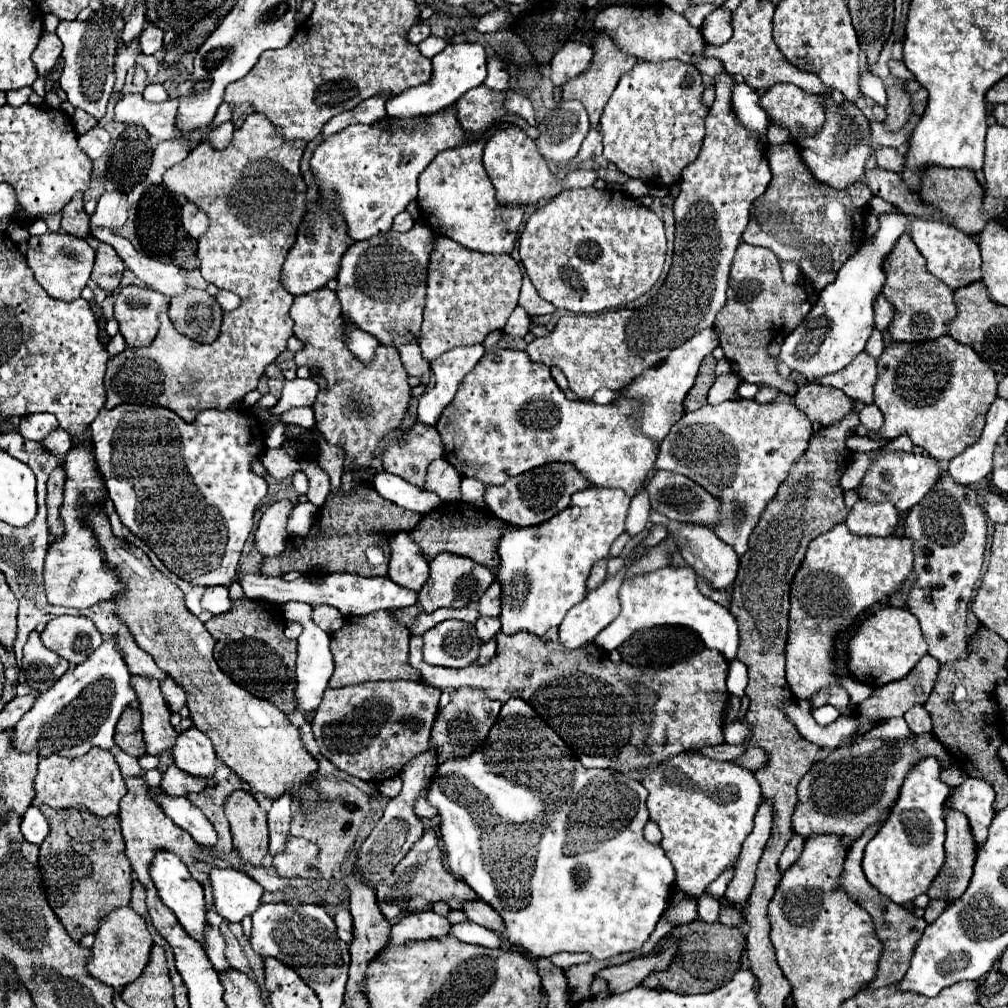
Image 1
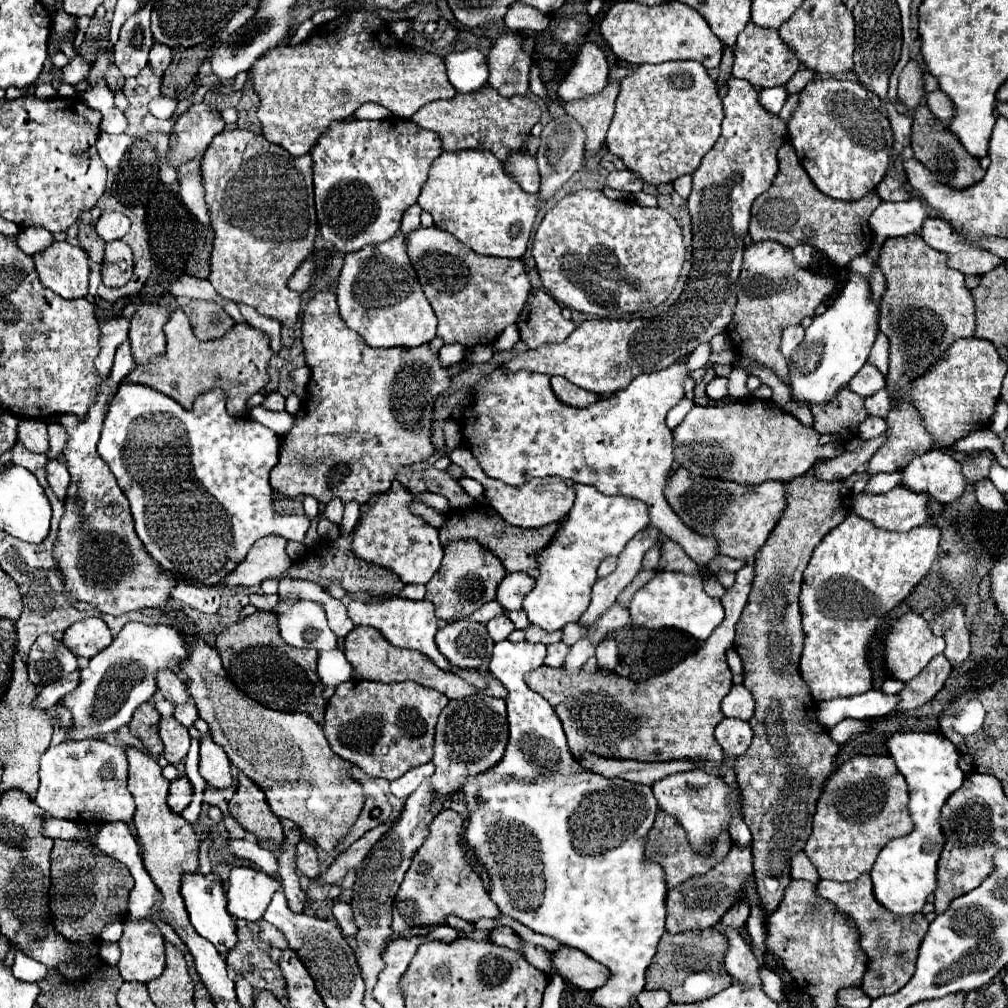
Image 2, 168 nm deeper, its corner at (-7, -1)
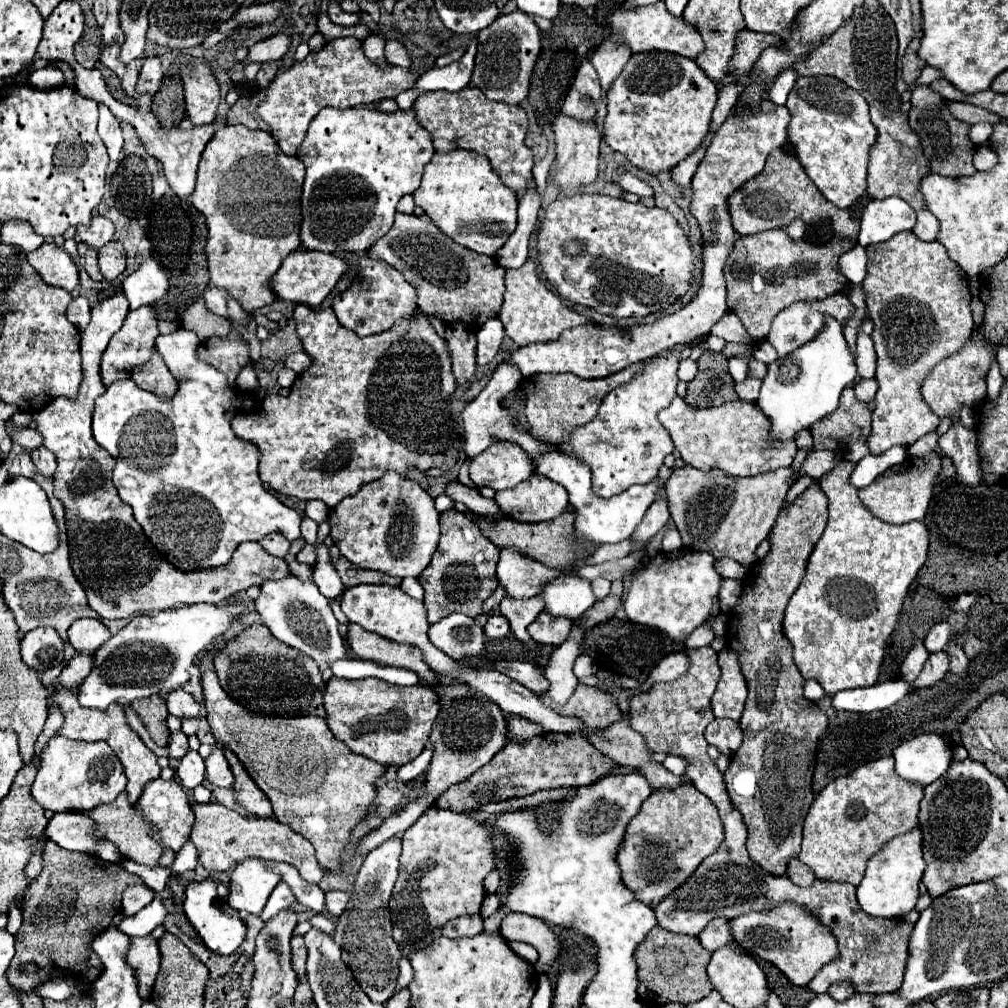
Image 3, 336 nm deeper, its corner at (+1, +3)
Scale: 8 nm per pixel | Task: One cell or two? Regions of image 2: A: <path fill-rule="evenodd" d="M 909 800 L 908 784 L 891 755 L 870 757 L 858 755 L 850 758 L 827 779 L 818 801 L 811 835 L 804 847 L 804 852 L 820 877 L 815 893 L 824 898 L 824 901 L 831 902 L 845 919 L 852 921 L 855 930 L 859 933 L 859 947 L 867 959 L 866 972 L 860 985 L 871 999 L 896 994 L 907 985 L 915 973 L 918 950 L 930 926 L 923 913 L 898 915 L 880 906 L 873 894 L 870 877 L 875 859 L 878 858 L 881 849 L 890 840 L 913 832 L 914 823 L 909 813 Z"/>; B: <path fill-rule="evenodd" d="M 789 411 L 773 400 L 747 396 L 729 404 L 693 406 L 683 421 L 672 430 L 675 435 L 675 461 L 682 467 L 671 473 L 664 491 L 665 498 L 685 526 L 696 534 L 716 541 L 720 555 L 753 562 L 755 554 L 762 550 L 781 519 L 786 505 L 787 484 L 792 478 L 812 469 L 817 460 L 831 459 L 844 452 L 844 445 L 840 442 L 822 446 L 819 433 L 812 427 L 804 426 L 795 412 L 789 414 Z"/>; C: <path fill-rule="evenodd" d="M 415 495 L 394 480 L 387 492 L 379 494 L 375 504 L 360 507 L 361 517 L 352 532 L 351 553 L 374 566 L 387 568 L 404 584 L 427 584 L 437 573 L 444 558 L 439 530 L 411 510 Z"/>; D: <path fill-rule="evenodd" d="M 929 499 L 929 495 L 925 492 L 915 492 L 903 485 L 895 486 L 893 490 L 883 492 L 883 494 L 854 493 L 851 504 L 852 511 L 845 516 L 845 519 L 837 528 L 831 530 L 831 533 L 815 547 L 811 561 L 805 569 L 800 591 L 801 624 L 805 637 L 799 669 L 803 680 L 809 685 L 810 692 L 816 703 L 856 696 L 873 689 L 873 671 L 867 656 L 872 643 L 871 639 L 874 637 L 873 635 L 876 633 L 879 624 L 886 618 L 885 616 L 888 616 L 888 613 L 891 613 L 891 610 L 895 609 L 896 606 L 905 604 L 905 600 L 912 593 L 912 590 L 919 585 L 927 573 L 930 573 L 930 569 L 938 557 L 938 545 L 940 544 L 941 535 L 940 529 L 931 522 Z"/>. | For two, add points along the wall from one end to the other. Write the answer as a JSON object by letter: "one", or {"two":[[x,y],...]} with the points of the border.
{"A":{"two":[[869,874],[863,873],[854,881],[820,879]]},"B":{"two":[[682,467],[697,475],[743,484],[756,485],[768,479],[787,483]]},"C":"one","D":{"two":[[851,511],[879,527],[900,532],[930,522]]}}

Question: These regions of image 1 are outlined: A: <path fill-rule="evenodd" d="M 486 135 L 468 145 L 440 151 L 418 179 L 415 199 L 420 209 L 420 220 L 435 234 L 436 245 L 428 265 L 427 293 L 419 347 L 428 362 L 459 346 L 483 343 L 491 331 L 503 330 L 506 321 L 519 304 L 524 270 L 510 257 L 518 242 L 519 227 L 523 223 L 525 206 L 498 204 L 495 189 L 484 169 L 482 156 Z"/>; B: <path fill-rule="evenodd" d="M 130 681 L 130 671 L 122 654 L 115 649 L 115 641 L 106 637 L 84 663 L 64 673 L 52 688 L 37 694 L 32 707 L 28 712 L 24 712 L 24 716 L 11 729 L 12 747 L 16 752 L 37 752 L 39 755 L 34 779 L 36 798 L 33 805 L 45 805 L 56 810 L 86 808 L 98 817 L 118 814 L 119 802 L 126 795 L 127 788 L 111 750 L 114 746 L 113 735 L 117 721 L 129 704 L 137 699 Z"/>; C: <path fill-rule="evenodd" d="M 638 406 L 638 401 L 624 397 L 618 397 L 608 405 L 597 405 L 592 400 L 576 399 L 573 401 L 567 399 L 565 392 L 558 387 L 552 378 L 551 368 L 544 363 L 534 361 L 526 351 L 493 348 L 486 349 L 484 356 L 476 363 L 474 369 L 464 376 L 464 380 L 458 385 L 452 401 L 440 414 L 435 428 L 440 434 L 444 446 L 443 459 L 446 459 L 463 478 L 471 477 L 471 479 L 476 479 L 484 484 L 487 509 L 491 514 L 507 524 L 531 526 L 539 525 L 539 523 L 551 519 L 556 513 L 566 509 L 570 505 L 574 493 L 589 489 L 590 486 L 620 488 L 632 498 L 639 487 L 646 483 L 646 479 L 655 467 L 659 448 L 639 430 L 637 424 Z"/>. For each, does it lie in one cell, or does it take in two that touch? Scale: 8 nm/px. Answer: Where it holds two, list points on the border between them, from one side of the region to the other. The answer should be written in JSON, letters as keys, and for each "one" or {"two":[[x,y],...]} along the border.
{"A":{"two":[[435,236],[440,234],[448,236],[463,246],[480,252],[509,254]]},"B":{"two":[[110,752],[102,748],[92,747],[81,756],[63,757],[54,753],[39,758]]},"C":{"two":[[592,485],[570,462],[551,461],[510,476],[502,484],[485,486]]}}

